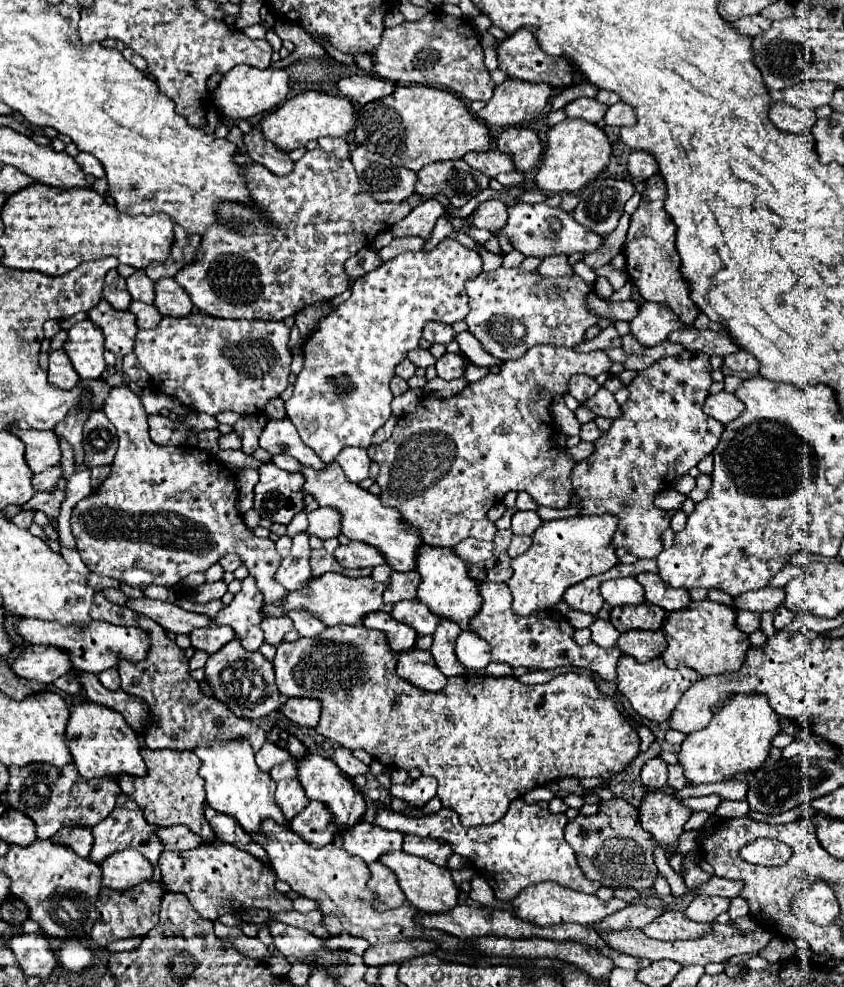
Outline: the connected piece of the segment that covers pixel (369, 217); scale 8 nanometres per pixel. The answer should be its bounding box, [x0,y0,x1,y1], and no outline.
[176,149,412,321]

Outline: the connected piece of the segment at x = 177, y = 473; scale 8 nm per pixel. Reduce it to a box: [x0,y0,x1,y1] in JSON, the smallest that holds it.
[70,385,286,605]

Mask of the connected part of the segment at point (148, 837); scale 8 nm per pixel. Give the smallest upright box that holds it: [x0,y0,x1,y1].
[88,793,164,882]

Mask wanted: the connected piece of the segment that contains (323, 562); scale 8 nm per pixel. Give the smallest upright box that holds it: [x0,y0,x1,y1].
[310,549,372,577]

